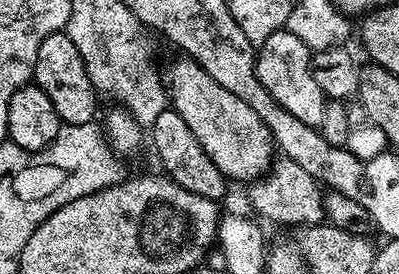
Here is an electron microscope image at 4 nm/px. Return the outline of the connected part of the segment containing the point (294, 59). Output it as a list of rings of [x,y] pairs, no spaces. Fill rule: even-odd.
[[[281,29],[270,33],[270,37],[259,44],[256,52],[256,76],[258,81],[262,81],[266,93],[270,93],[270,97],[278,105],[282,105],[286,113],[292,113],[294,117],[298,117],[298,121],[304,121],[306,125],[318,129],[322,125],[322,109],[326,98],[314,81],[313,58],[313,52],[302,40],[288,30]]]

